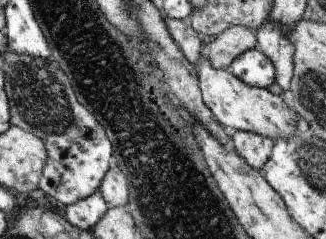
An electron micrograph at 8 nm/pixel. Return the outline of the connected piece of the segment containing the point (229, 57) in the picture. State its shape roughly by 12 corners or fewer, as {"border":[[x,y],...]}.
{"border":[[237,25],[207,40],[214,68],[257,46],[257,35]]}

